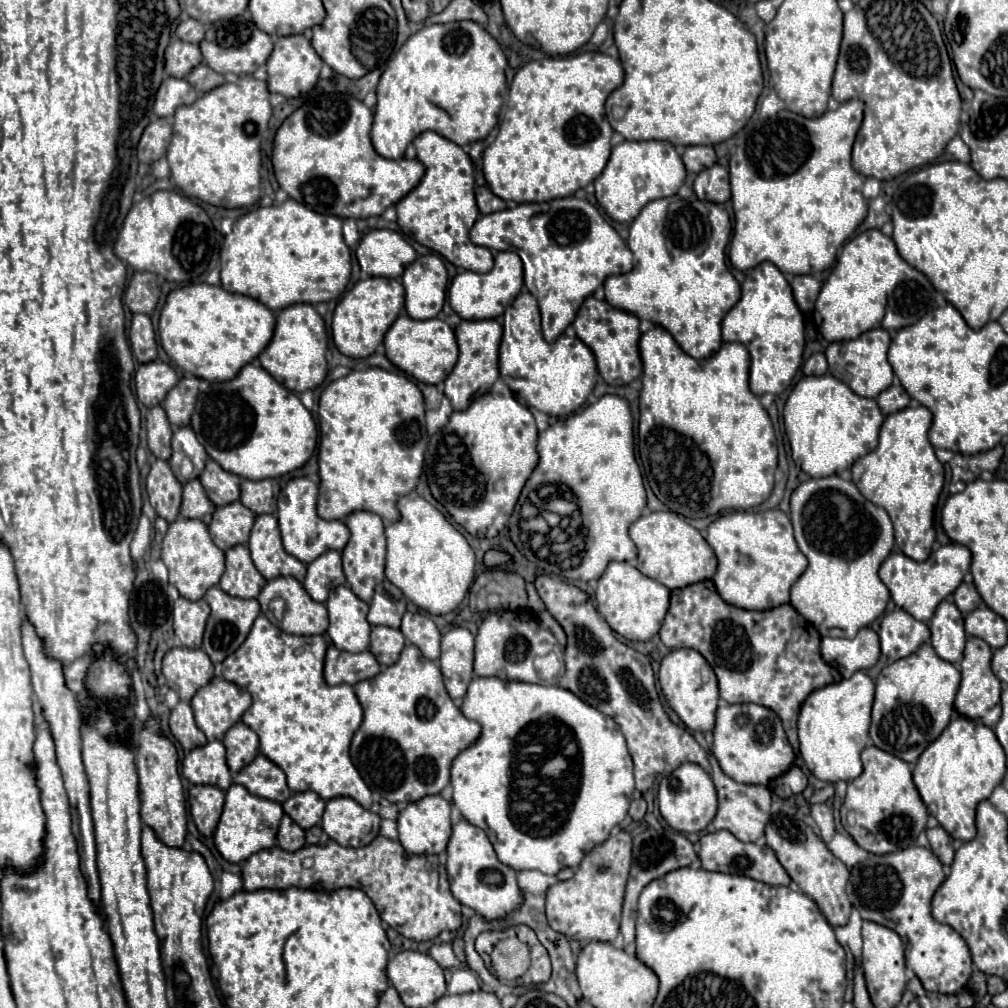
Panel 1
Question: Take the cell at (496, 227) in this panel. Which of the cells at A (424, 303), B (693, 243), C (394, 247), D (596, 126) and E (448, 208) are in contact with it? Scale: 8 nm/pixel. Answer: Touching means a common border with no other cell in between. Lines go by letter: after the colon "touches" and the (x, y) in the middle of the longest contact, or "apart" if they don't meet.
A: apart
B: touches (629, 270)
C: apart
D: touches (547, 201)
E: touches (476, 243)

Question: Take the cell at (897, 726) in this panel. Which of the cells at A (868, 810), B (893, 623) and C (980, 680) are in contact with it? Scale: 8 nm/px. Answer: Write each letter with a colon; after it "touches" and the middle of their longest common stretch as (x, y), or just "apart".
A: touches (890, 753)
B: touches (909, 655)
C: touches (957, 688)

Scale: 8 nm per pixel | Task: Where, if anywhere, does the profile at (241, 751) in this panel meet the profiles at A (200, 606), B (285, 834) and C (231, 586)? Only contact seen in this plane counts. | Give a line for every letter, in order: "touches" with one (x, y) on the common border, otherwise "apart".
A: apart
B: apart
C: apart

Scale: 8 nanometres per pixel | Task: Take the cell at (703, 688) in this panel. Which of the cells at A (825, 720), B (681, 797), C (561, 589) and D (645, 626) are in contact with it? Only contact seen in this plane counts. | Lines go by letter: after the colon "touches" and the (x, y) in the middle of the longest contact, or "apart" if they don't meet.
A: apart
B: apart
C: touches (686, 728)
D: apart

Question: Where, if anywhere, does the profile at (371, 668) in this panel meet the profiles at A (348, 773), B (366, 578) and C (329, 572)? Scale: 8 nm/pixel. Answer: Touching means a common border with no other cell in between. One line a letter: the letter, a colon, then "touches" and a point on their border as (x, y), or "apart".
A: touches (323, 674)
B: apart
C: apart

